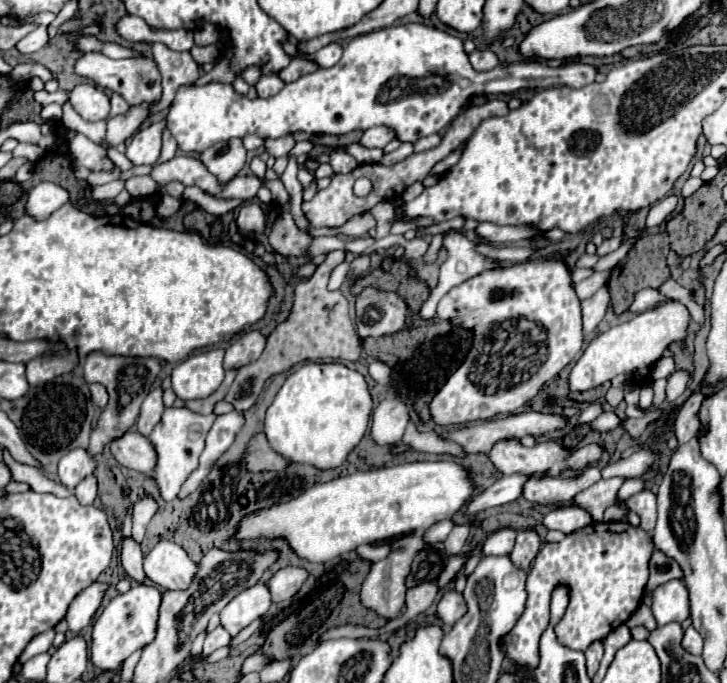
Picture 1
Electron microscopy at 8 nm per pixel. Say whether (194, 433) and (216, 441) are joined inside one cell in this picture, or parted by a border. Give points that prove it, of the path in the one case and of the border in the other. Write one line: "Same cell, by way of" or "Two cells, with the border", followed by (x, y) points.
Two cells, with the border (182, 487), (186, 479), (190, 477), (191, 472), (198, 468), (200, 455), (202, 455), (203, 448), (205, 448), (207, 434), (210, 432), (217, 416)

